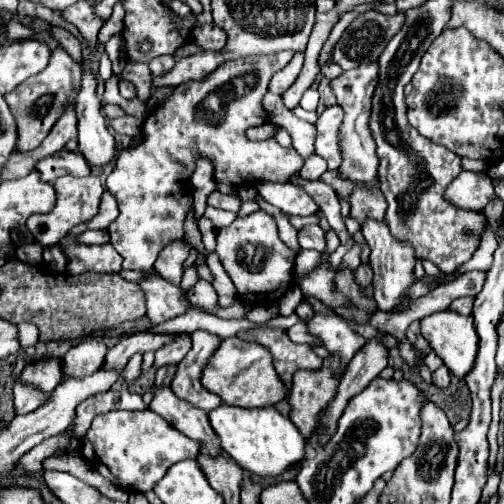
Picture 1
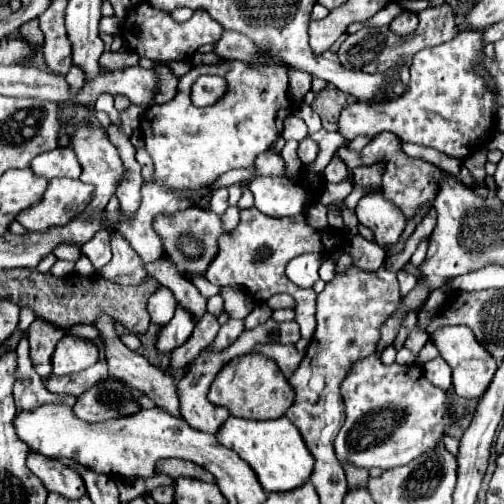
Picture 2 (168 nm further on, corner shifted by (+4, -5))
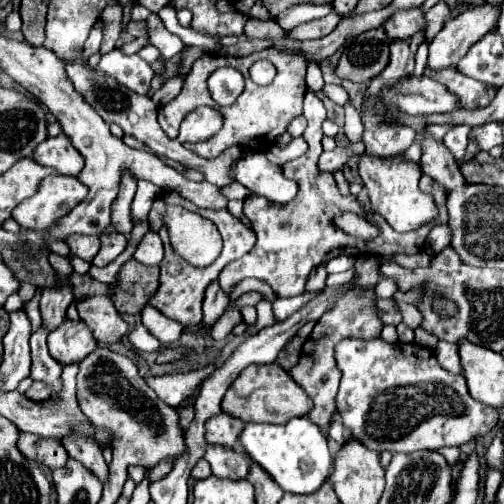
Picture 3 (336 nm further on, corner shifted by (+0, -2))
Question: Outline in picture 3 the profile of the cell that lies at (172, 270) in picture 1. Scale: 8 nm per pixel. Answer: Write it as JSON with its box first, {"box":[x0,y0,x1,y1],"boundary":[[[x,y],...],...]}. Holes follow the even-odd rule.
{"box":[142,306,182,344],"boundary":[[[146,306],[142,310],[142,324],[162,344],[174,344],[180,338],[180,334],[182,334],[182,326],[178,322],[172,322],[168,316],[160,314],[160,310],[156,310],[154,306]]]}

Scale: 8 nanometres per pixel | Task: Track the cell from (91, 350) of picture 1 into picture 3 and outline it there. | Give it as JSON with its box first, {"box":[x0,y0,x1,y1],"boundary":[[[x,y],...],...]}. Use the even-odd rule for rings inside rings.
{"box":[48,320,96,366],"boundary":[[[66,320],[58,330],[48,334],[48,352],[62,366],[82,362],[92,350],[96,350],[96,340],[82,320]]]}

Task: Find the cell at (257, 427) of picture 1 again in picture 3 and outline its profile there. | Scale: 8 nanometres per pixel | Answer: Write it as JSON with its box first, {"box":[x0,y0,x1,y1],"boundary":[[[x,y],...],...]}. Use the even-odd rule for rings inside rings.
{"box":[238,416,332,494],"boundary":[[[308,416],[292,418],[286,424],[252,424],[248,422],[238,438],[244,454],[262,466],[272,480],[292,494],[310,494],[322,486],[332,472],[332,456],[328,450],[326,434],[310,422]]]}

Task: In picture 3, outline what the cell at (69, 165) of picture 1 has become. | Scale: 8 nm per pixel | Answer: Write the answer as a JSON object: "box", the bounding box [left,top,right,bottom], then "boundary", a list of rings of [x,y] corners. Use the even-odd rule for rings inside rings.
{"box":[34,134,84,176],"boundary":[[[64,134],[44,140],[34,150],[34,160],[40,162],[42,166],[50,166],[60,174],[70,174],[70,176],[78,176],[84,166],[82,154],[72,146],[70,138]]]}

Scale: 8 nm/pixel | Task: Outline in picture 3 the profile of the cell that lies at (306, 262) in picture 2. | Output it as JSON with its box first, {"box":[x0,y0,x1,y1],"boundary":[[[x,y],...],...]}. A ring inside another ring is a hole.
{"box":[306,262,326,290],"boundary":[[[322,262],[322,266],[316,266],[316,270],[312,270],[310,278],[308,278],[308,284],[306,284],[306,290],[318,290],[318,288],[324,288],[326,286],[326,262]]]}

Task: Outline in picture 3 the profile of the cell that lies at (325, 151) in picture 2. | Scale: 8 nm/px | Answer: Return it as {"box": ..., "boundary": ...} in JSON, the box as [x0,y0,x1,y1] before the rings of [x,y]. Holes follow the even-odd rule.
{"box":[344,102,362,140],"boundary":[[[348,102],[346,106],[346,124],[344,124],[344,134],[350,138],[350,140],[362,140],[362,120],[360,120],[360,114],[356,112],[356,108]]]}

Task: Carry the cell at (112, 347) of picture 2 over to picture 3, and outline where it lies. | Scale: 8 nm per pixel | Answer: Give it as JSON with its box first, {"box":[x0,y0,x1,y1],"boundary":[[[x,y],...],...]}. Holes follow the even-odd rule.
{"box":[76,296,128,344],"boundary":[[[88,296],[76,304],[82,322],[102,344],[116,344],[128,336],[128,324],[108,296]]]}

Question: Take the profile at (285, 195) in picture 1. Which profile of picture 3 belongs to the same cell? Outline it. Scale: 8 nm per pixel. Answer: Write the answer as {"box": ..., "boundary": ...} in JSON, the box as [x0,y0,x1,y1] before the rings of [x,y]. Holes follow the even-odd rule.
{"box":[236,152,298,204],"boundary":[[[250,152],[236,164],[236,182],[244,184],[256,196],[272,204],[288,204],[298,194],[298,184],[282,174],[282,168],[272,164],[264,152]]]}

